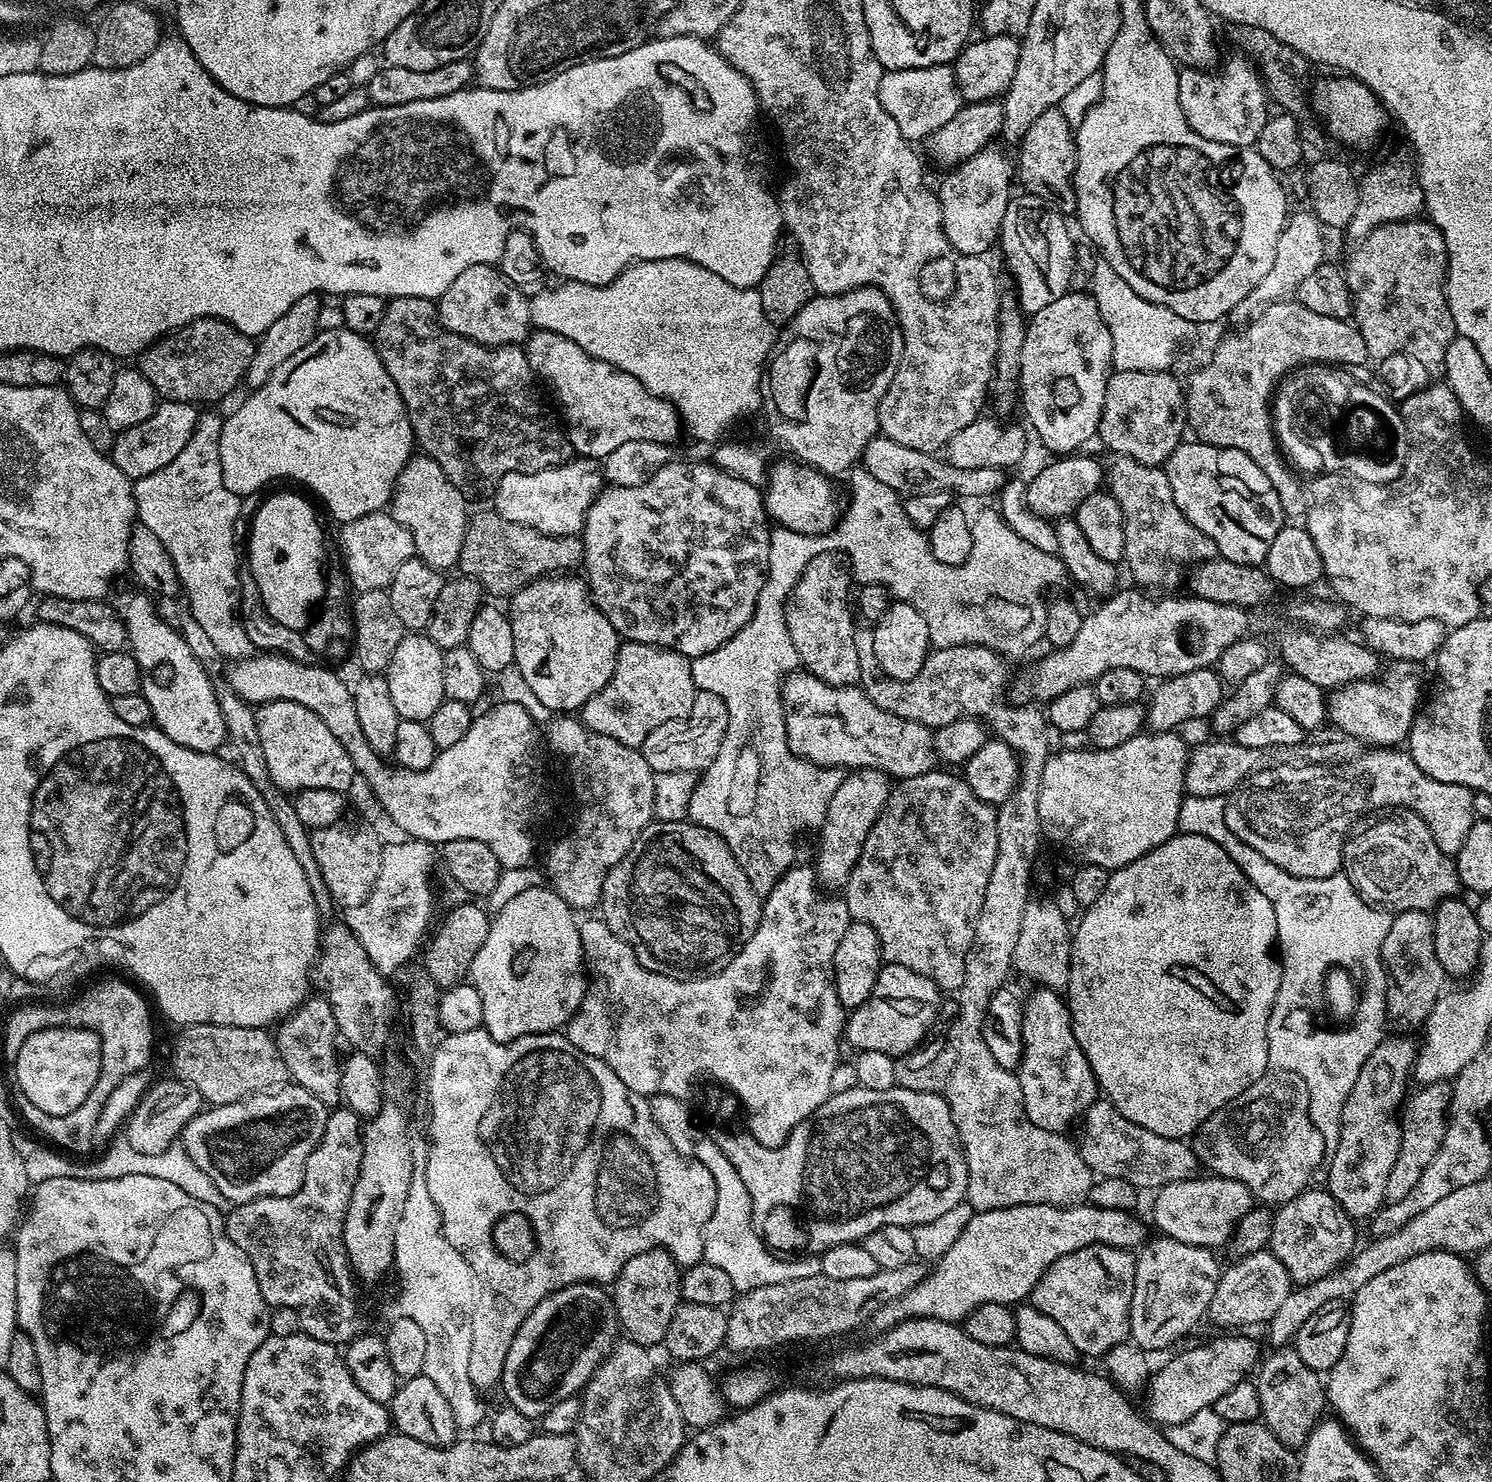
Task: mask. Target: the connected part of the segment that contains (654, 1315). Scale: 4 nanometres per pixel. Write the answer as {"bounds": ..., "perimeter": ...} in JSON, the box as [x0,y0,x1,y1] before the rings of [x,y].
{"bounds":[610,1248,682,1350],"perimeter":[[[651,1248],[642,1254],[634,1254],[622,1266],[622,1270],[610,1285],[612,1304],[616,1307],[616,1318],[623,1335],[649,1350],[663,1345],[664,1335],[670,1326],[674,1310],[682,1302],[680,1294],[681,1265],[668,1253],[666,1248]]]}

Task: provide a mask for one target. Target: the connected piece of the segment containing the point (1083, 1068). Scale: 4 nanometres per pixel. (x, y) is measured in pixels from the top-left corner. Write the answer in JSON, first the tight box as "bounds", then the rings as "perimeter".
{"bounds":[1018,987,1098,1132],"perimeter":[[[1037,987],[1023,1001],[1024,1017],[1022,1018],[1022,1046],[1024,1053],[1020,1059],[1018,1075],[1022,1086],[1022,1102],[1026,1118],[1034,1126],[1051,1132],[1069,1131],[1072,1123],[1098,1099],[1098,1089],[1094,1070],[1086,1062],[1086,1054],[1074,1038],[1072,1019],[1068,1013],[1065,997],[1057,989]]]}

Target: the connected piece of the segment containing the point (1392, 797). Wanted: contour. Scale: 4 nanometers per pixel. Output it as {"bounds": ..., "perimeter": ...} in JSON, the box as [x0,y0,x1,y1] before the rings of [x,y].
{"bounds":[1224,746,1474,878],"perimeter":[[[1372,746],[1361,751],[1353,760],[1343,762],[1275,764],[1246,777],[1233,792],[1229,792],[1224,802],[1224,813],[1227,828],[1238,834],[1238,838],[1242,838],[1246,846],[1254,846],[1254,850],[1258,850],[1262,858],[1270,858],[1274,866],[1286,870],[1292,876],[1330,878],[1337,875],[1343,862],[1344,840],[1352,825],[1369,812],[1384,808],[1408,808],[1418,814],[1430,828],[1439,849],[1451,857],[1462,850],[1462,842],[1466,842],[1466,834],[1470,834],[1474,819],[1472,789],[1450,782],[1438,782],[1435,778],[1430,778],[1430,774],[1422,774],[1414,758],[1410,758],[1410,754],[1399,747]]]}

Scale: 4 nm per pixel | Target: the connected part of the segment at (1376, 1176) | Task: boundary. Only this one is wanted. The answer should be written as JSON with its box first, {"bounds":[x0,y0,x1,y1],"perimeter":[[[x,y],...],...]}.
{"bounds":[1326,1036,1418,1222],"perimeter":[[[1391,1036],[1381,1040],[1366,1058],[1358,1082],[1354,1082],[1354,1090],[1350,1090],[1346,1106],[1342,1106],[1338,1150],[1330,1153],[1327,1165],[1326,1190],[1356,1222],[1367,1221],[1384,1207],[1386,1182],[1394,1162],[1398,1162],[1402,1142],[1400,1115],[1410,1092],[1408,1080],[1410,1084],[1414,1076],[1418,1044],[1408,1036]]]}

